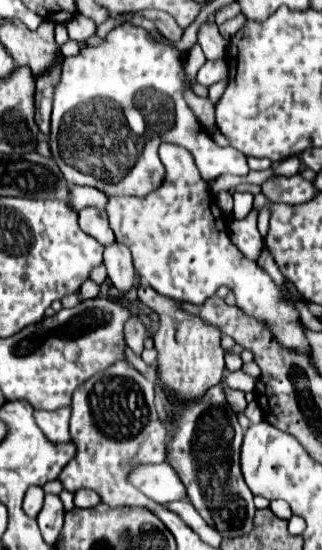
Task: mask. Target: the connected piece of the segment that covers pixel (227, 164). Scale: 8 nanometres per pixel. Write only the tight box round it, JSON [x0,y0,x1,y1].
[51,24,249,196]

